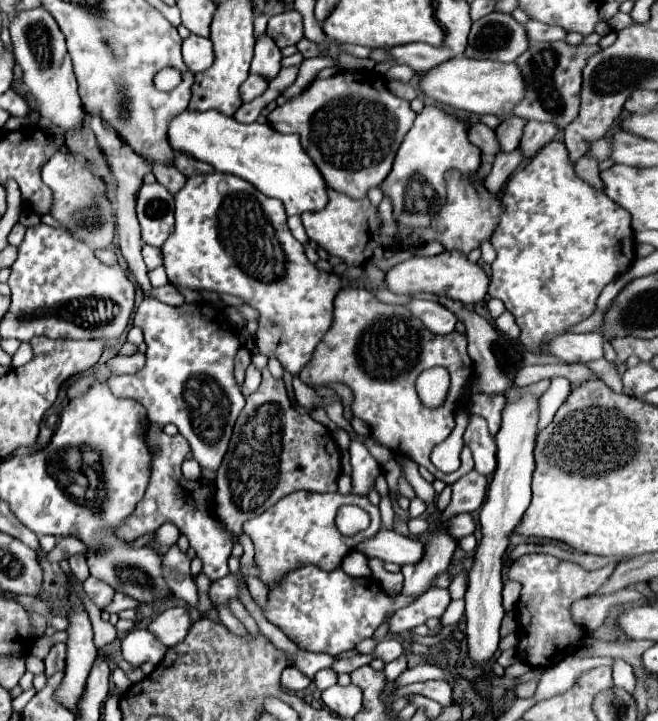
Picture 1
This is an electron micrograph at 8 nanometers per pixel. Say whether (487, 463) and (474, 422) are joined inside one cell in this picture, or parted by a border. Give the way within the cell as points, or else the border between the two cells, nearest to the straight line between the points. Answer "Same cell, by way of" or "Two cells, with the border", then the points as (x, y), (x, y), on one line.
Same cell, by way of (489, 450), (483, 435)

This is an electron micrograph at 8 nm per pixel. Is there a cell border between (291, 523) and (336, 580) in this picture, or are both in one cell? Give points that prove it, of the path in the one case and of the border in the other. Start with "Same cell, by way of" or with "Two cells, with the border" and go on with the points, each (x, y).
Two cells, with the border (268, 588), (282, 583), (284, 578), (287, 578), (287, 575), (301, 567), (312, 565), (328, 572), (340, 568)

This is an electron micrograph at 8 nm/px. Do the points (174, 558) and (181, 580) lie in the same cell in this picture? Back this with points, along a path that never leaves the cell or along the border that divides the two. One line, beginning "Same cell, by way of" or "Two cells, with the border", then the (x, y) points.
Same cell, by way of (173, 569)

